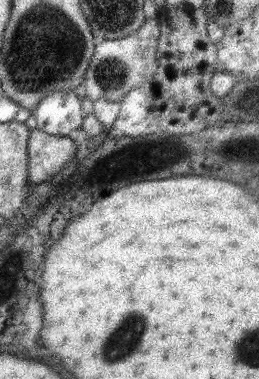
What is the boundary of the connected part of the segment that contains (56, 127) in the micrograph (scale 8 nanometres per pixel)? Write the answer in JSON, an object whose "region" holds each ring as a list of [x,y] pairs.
{"region":[[[53,92],[43,96],[43,100],[34,109],[37,130],[44,131],[52,136],[67,136],[71,131],[81,128],[85,121],[86,114],[81,107],[81,99],[73,92]]]}

